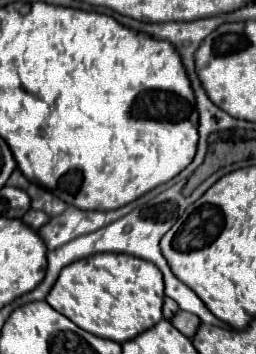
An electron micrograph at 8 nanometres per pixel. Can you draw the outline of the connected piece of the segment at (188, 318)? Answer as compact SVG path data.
M180 310L180 312L172 318L172 324L174 324L174 328L178 328L184 336L192 338L192 336L196 334L198 326L200 326L200 318L196 318L196 316L190 314L190 312L182 312L182 310Z

